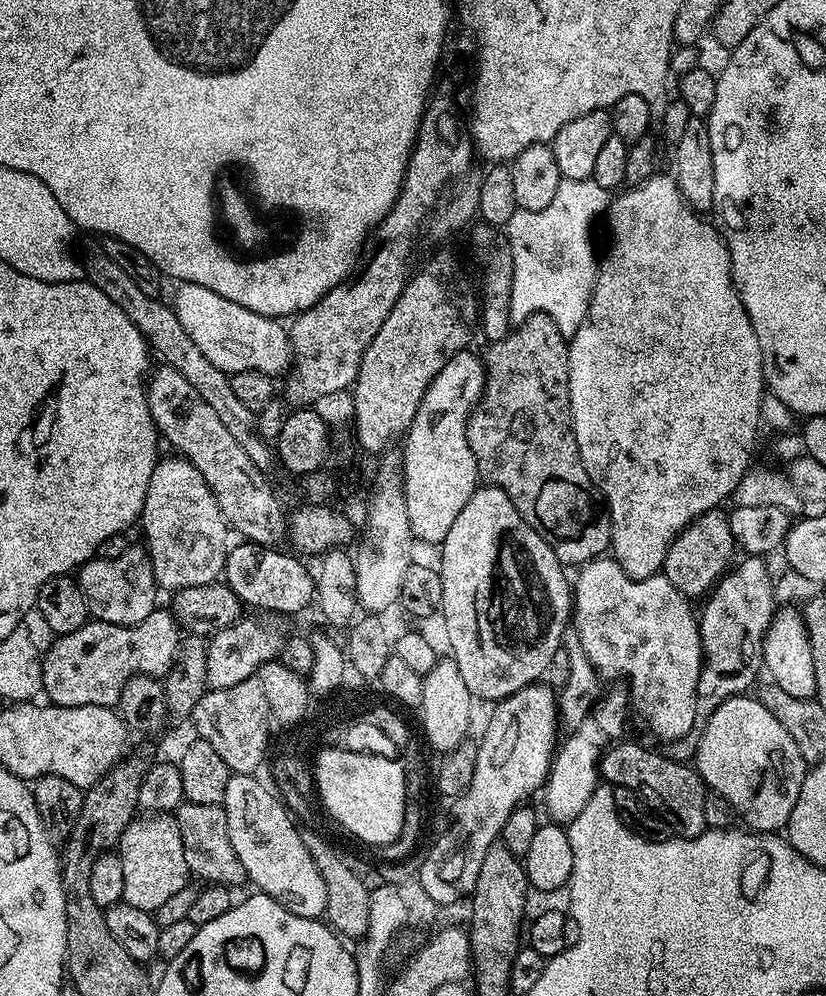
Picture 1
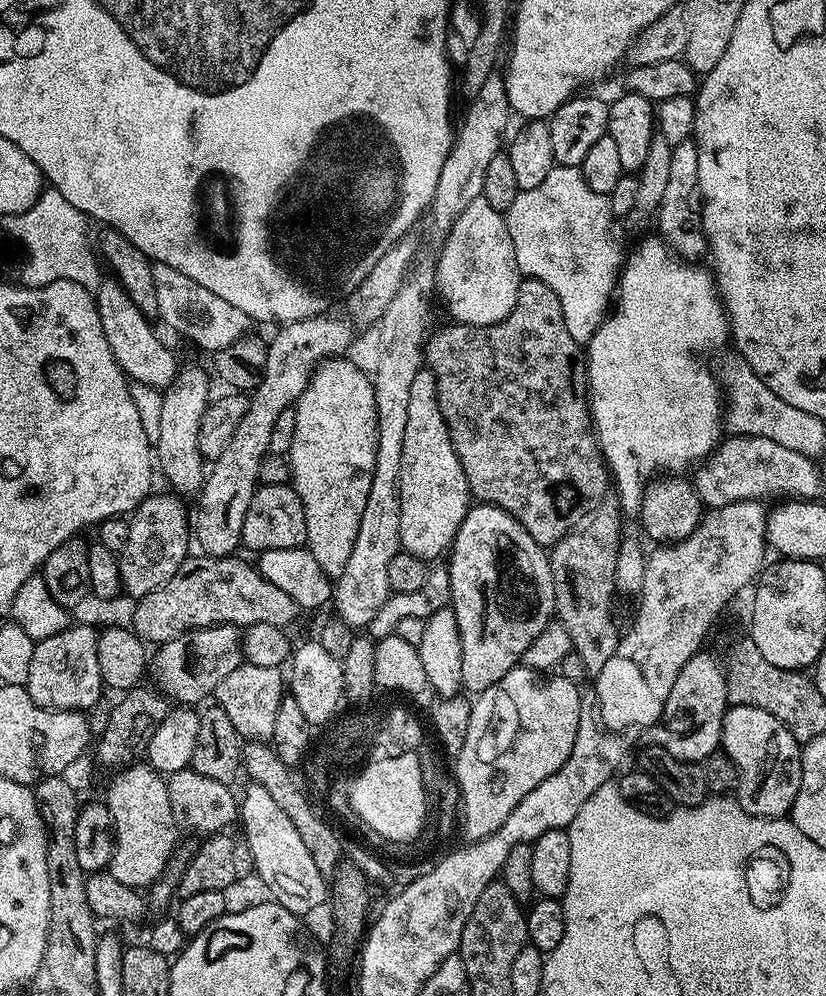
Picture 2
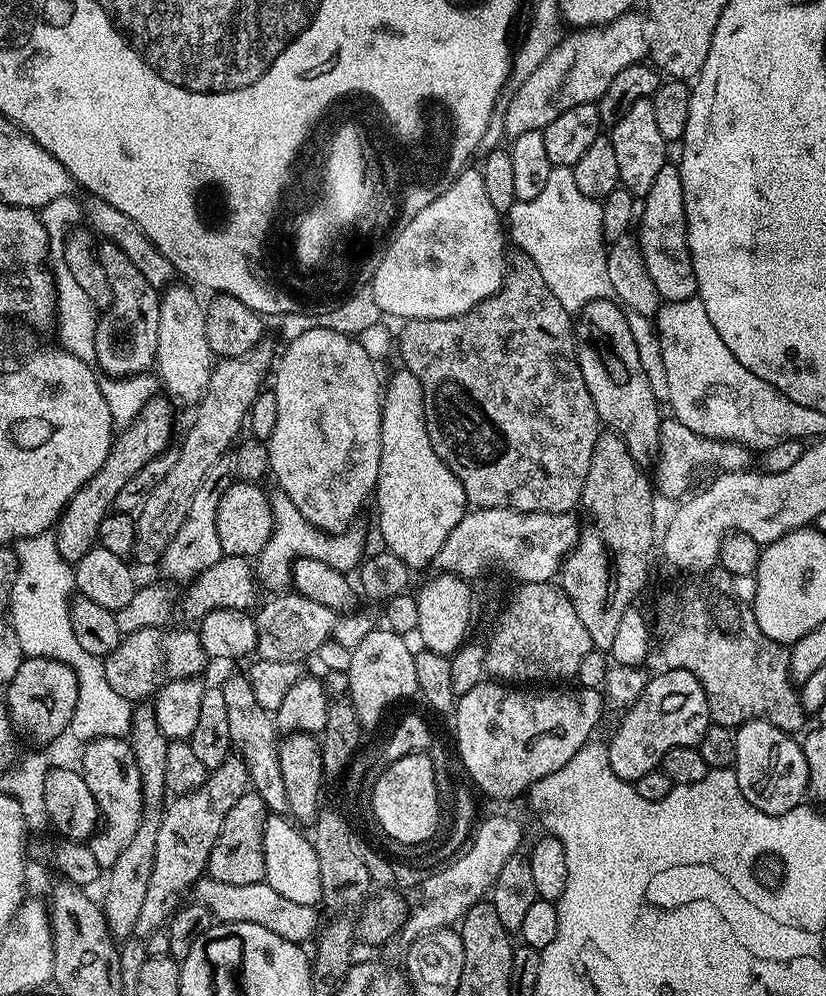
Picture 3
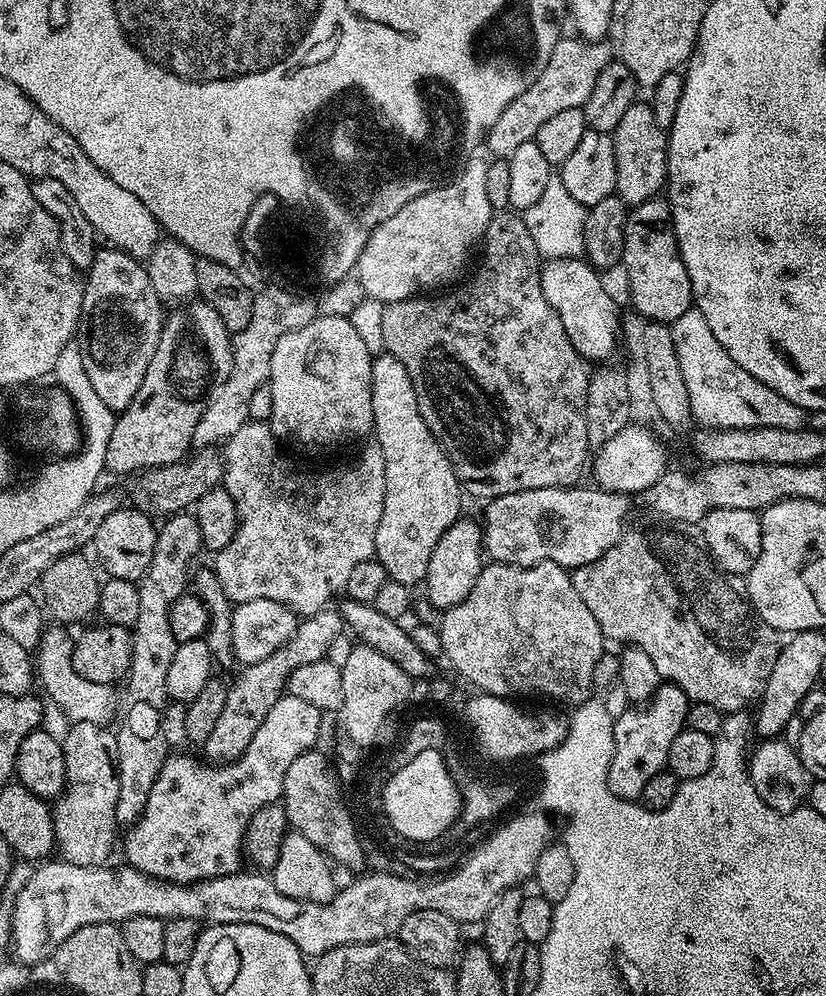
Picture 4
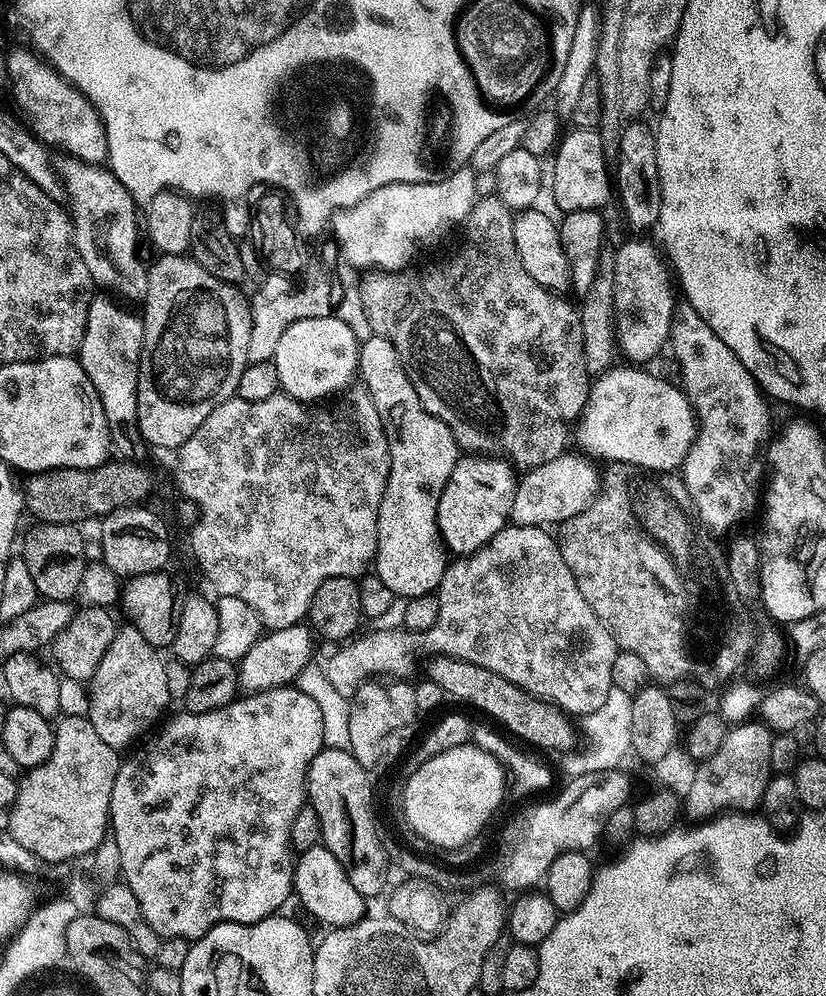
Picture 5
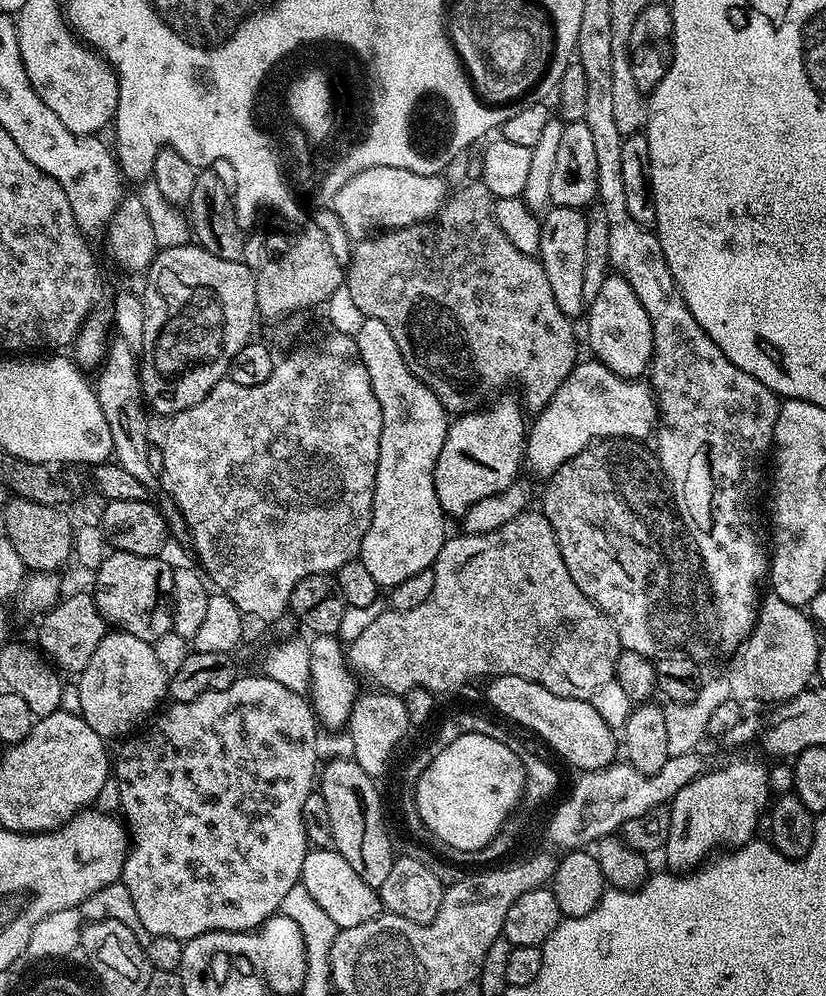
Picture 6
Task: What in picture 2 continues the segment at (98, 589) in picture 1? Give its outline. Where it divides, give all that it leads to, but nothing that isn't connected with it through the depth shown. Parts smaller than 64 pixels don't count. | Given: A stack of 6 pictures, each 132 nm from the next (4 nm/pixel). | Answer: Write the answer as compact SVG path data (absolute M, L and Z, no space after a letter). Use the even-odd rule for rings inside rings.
M176 494L156 495L149 495L131 513L128 520L130 538L126 538L126 546L118 554L121 589L133 598L144 597L167 583L190 552L190 512L184 509L185 501Z

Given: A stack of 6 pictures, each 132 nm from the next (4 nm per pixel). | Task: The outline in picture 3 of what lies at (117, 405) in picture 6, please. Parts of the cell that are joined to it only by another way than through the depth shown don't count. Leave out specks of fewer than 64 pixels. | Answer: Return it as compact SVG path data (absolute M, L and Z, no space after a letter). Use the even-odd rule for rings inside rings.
M104 242L99 245L102 270L110 282L112 301L99 313L96 321L96 337L92 350L95 363L105 377L134 376L147 373L156 363L158 346L158 322L161 293L146 282L130 258L118 250L118 246Z

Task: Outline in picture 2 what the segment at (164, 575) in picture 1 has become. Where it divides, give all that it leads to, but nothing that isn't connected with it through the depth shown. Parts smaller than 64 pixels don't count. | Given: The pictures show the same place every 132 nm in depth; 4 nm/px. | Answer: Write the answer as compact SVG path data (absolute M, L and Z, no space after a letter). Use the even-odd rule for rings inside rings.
M181 367L176 373L176 380L163 393L161 417L159 419L159 441L154 448L154 460L158 472L164 475L173 493L188 498L188 495L199 493L204 486L206 461L200 456L198 446L199 427L210 403L208 396L208 376L200 368Z

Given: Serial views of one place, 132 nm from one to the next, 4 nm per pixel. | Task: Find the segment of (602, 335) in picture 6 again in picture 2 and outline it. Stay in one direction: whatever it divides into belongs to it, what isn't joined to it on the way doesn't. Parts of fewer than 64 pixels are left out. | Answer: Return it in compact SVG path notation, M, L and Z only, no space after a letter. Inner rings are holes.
M695 139L672 145L670 175L667 178L667 187L663 192L660 208L655 212L654 221L660 227L658 229L660 239L677 256L683 256L689 262L696 262L701 259L700 255L708 252L708 239L704 237L702 197L698 182L698 150Z

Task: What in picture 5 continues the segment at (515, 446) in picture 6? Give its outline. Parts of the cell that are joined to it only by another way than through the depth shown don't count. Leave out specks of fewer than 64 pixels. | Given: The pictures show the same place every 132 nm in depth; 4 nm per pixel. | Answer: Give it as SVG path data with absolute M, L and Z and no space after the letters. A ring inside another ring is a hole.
M464 454L457 459L436 511L441 541L453 557L473 556L509 523L518 481L517 475L510 471L512 468L507 461L483 454Z

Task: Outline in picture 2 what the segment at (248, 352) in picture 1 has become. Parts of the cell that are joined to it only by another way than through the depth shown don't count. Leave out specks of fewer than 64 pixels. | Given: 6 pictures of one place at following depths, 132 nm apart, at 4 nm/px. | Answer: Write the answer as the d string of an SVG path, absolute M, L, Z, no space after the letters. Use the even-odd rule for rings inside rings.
M153 263L152 277L154 294L158 298L159 319L164 319L165 326L173 328L178 335L193 340L200 348L205 348L208 354L222 352L249 335L250 321L246 314L242 314L242 310L218 298L218 294L206 290L206 286L198 286L194 278L186 278L186 274L174 270L174 266Z

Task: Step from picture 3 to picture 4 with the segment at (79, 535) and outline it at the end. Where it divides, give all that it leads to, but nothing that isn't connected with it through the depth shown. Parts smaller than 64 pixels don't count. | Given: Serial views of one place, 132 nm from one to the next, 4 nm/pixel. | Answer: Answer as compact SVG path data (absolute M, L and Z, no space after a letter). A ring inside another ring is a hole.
M203 302L192 303L185 303L180 306L185 308L180 308L177 312L167 313L164 329L160 331L160 341L154 350L154 358L150 358L150 366L146 366L146 378L142 378L142 386L138 386L134 402L130 402L126 411L119 413L110 437L105 462L109 473L136 474L141 470L181 463L193 447L194 428L198 426L198 420L206 410L208 397L217 388L228 383L232 373L232 336L228 327L224 325L222 318L218 318L218 310Z

